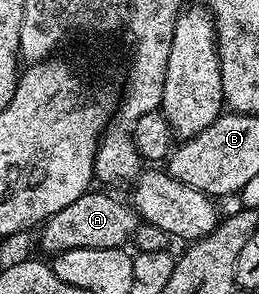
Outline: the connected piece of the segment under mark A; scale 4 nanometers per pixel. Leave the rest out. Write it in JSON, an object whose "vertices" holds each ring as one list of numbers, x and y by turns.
{"vertices":[[89,190,78,201,66,205,58,213,48,218,38,231,38,247,42,252,49,251,49,256,61,255,66,249,114,249,123,248,124,242,131,240,142,224,131,202,123,203,104,191]]}

